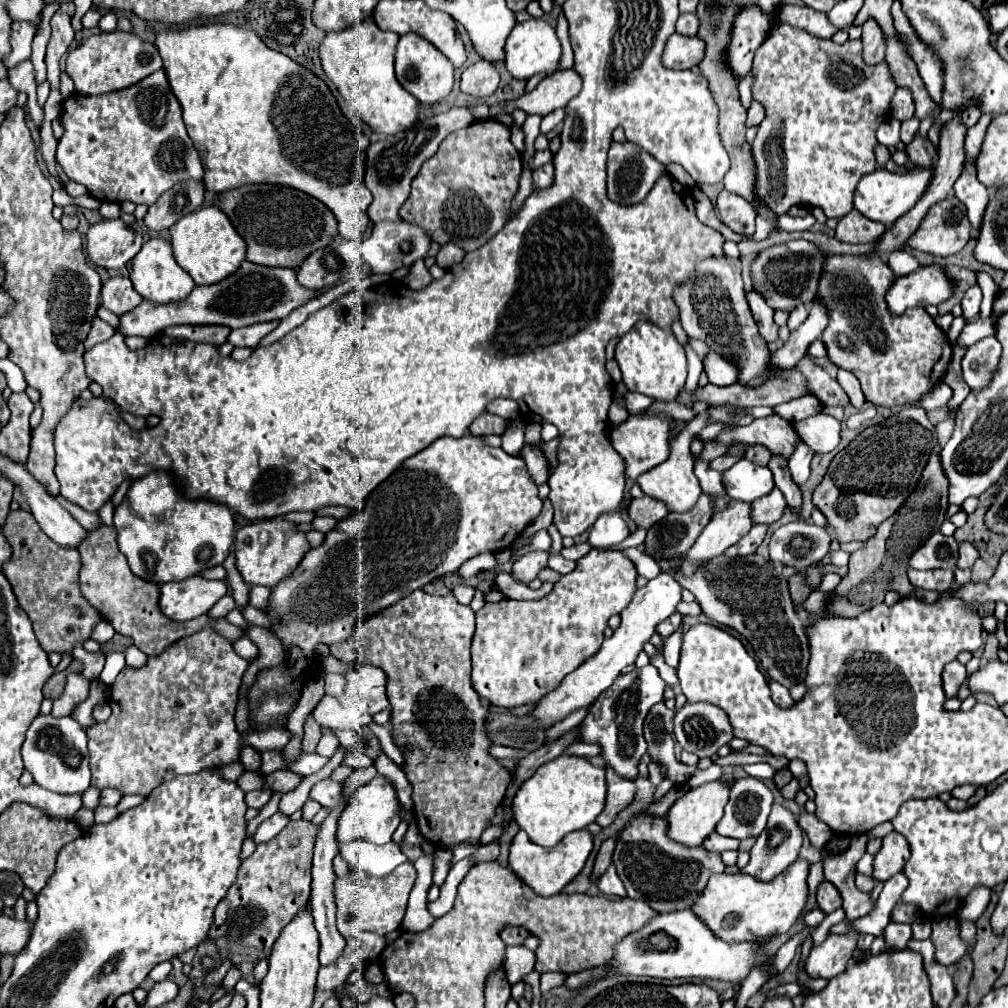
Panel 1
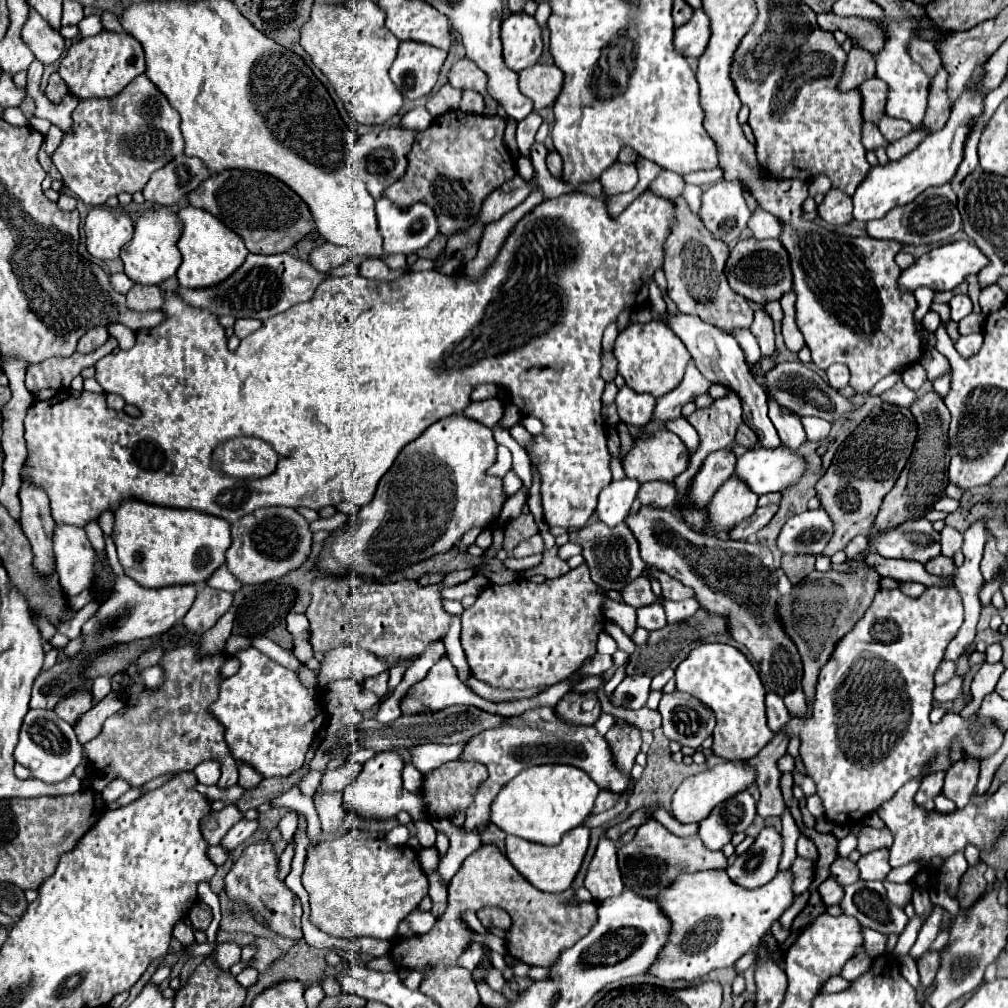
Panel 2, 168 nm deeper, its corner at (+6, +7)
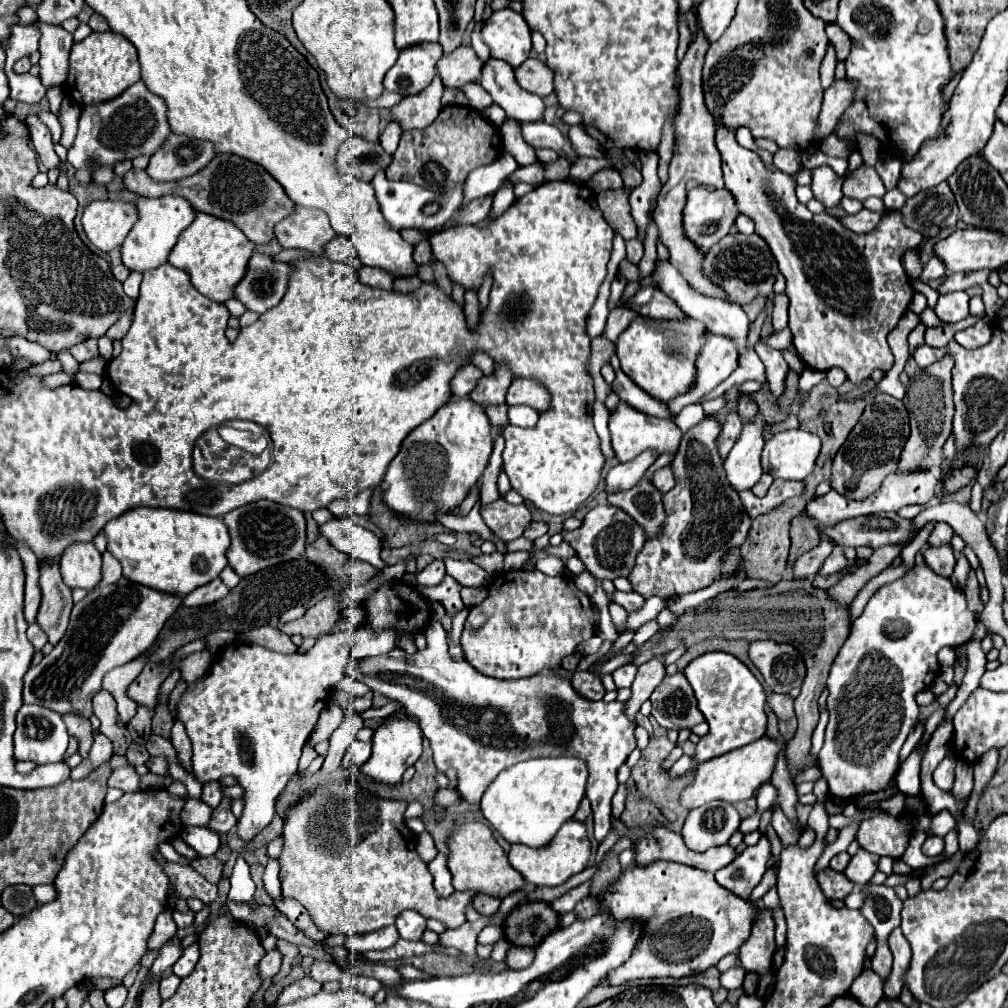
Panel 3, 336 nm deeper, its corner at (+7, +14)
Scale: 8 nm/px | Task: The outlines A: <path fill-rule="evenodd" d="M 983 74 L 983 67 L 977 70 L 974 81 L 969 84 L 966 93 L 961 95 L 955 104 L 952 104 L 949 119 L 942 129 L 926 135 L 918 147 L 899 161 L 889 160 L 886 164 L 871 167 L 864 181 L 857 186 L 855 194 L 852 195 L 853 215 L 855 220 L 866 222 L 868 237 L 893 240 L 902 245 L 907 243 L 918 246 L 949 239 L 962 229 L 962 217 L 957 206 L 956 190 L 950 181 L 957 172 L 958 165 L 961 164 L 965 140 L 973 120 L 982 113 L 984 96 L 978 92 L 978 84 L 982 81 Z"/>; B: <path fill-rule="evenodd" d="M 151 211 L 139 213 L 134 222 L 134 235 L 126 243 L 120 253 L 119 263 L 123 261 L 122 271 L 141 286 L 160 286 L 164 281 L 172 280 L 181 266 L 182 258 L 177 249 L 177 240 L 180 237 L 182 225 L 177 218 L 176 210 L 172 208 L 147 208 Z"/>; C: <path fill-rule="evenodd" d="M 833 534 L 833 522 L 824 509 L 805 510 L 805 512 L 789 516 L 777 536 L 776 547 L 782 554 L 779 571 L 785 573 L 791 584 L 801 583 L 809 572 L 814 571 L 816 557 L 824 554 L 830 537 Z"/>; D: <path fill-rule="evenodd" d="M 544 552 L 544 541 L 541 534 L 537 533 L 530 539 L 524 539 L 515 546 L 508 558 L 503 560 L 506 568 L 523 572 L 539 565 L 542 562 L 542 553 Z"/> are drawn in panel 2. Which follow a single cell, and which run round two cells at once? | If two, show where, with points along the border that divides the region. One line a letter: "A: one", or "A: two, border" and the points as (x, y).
A: two, border (949, 183), (929, 186), (906, 204), (897, 205), (882, 217), (872, 218), (866, 222)
B: one
C: two, border (782, 556), (785, 554), (810, 554), (815, 558)
D: two, border (541, 554), (531, 554), (519, 558), (510, 556)

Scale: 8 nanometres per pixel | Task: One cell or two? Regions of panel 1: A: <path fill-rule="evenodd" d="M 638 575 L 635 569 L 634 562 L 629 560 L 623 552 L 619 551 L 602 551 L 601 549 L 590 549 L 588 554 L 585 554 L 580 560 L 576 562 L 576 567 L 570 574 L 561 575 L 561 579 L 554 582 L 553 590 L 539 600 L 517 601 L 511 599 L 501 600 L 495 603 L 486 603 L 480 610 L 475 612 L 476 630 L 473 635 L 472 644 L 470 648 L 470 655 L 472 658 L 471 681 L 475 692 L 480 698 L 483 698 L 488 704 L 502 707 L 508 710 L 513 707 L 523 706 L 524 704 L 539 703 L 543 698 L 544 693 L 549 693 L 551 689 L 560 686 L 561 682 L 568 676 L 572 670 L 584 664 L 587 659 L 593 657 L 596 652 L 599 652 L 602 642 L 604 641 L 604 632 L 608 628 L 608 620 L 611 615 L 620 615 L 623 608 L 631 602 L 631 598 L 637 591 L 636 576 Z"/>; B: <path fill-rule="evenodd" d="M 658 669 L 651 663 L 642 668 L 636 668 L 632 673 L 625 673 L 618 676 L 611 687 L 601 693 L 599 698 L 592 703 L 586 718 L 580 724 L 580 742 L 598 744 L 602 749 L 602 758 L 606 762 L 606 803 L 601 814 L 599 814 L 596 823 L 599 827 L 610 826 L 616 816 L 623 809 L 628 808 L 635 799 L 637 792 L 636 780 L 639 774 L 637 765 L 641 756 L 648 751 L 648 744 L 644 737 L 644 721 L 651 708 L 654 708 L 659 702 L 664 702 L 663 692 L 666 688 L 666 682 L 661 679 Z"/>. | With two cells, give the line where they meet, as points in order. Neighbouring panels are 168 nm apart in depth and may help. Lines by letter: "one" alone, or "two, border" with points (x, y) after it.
A: one
B: two, border (606, 767), (609, 766), (617, 774), (633, 781)

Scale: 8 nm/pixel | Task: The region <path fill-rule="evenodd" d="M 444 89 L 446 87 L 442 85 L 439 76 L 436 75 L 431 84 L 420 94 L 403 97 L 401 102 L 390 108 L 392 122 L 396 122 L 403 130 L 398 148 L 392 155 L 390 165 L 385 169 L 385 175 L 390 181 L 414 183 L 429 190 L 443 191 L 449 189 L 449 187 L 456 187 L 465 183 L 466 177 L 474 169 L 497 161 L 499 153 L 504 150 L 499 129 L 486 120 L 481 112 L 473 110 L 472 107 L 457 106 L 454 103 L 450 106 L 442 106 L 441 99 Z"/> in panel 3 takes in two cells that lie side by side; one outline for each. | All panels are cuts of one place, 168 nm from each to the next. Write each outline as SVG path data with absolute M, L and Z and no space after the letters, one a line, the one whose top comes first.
M436 75L431 84L420 94L403 97L401 102L390 108L392 122L396 122L403 131L423 130L430 126L443 108L441 99L444 89L446 87Z
M445 106L430 126L423 130L403 131L385 175L390 181L414 183L429 190L443 191L465 183L466 177L479 167L497 161L503 140L496 126L472 107Z

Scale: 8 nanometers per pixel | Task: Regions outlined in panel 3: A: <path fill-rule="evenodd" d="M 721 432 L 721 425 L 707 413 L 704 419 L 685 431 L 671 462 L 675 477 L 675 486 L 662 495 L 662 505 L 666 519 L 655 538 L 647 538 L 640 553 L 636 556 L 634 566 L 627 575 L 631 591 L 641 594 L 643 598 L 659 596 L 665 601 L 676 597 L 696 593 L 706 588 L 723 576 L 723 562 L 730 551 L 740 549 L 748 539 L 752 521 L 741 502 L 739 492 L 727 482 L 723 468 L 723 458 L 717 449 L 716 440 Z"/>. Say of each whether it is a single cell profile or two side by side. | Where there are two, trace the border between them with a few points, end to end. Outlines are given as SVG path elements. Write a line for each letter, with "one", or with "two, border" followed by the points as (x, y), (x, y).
A: one

